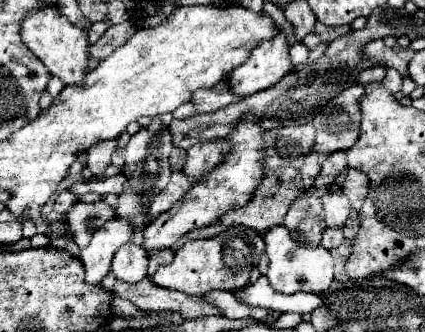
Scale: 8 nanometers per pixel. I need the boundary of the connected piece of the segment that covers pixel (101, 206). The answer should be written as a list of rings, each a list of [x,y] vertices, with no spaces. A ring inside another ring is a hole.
[[[99,201],[99,203],[91,203],[91,205],[85,205],[85,203],[73,203],[71,209],[67,211],[67,223],[71,227],[71,235],[73,235],[73,241],[85,249],[93,237],[93,233],[113,217],[115,213],[107,207],[107,203]]]

